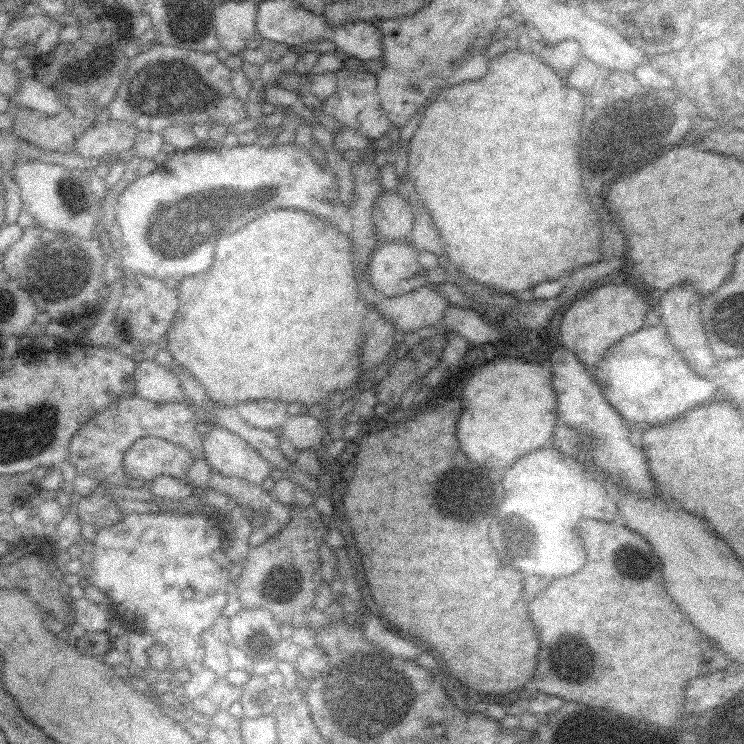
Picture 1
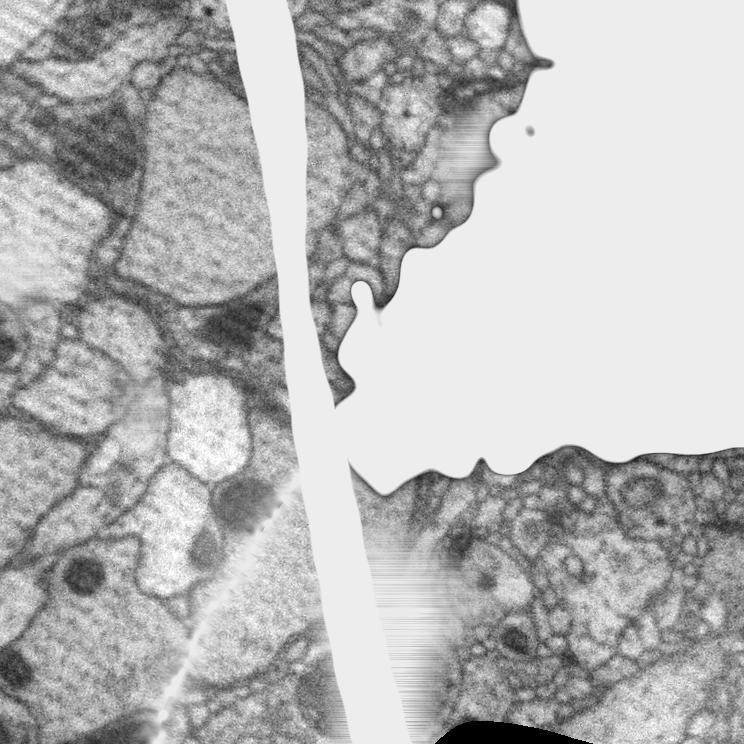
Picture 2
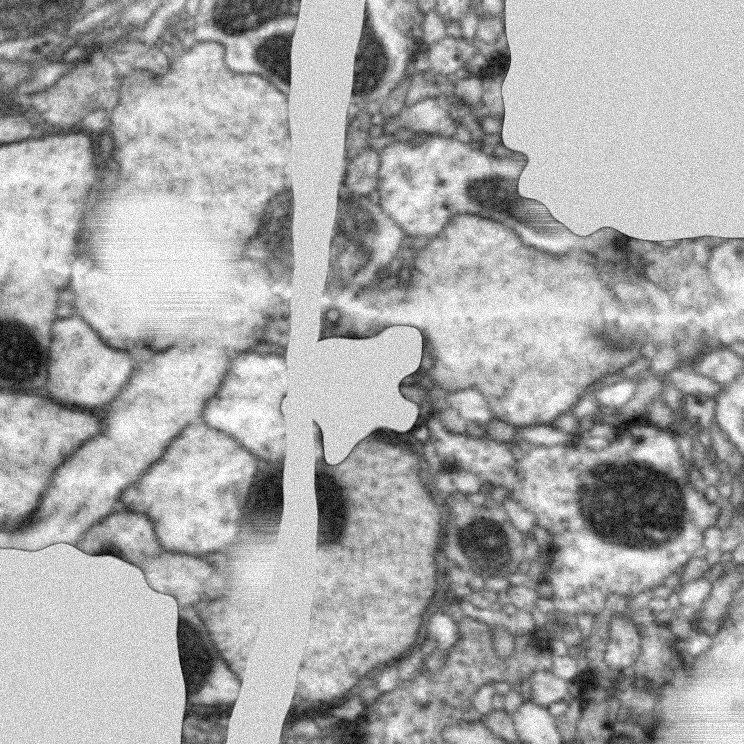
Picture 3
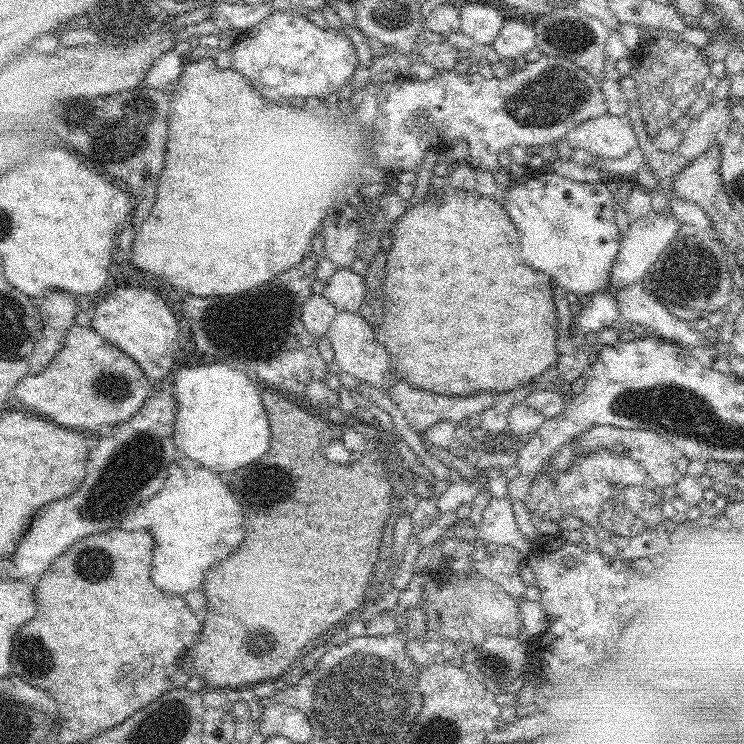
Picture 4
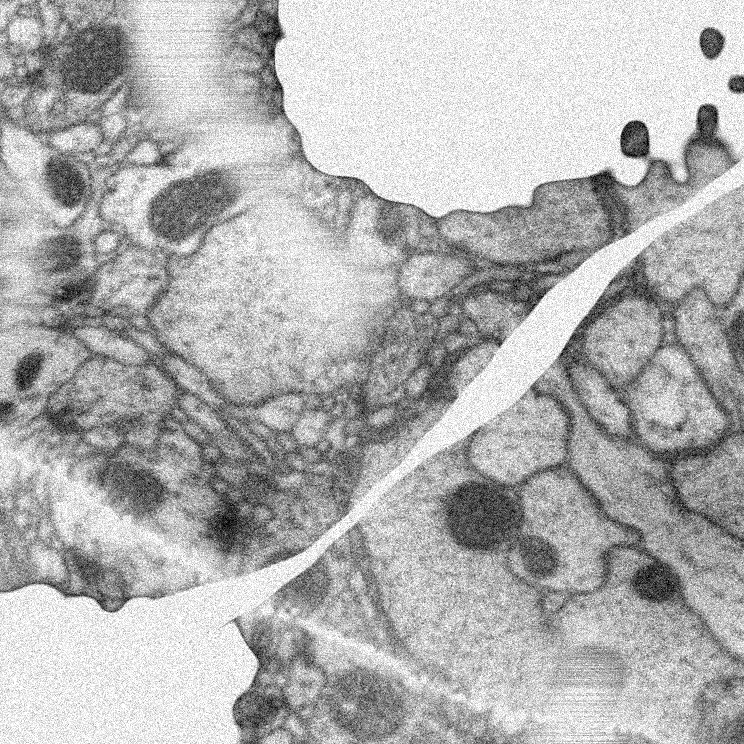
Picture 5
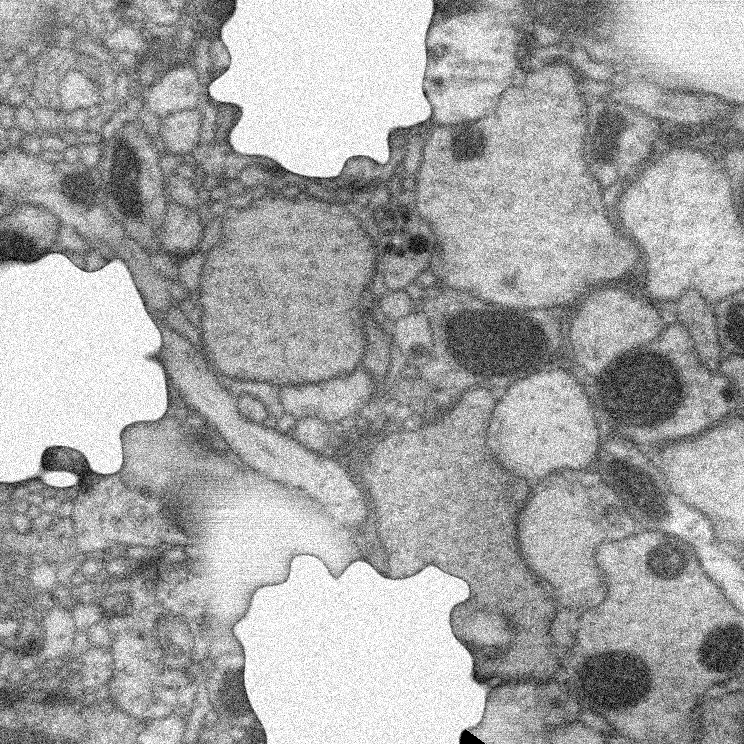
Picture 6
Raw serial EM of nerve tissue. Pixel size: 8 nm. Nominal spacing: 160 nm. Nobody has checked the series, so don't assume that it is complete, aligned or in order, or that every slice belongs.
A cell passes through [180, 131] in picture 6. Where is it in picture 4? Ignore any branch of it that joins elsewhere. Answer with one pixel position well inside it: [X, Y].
[607, 137]

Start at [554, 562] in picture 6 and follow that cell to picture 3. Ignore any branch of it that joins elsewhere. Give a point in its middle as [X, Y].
[194, 495]

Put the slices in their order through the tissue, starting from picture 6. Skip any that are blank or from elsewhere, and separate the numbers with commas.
6, 4, 2, 1, 5, 3

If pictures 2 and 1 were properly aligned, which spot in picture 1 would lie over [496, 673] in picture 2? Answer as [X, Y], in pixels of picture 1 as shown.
[275, 687]

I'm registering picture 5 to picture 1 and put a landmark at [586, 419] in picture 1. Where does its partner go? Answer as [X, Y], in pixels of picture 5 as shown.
[617, 449]

